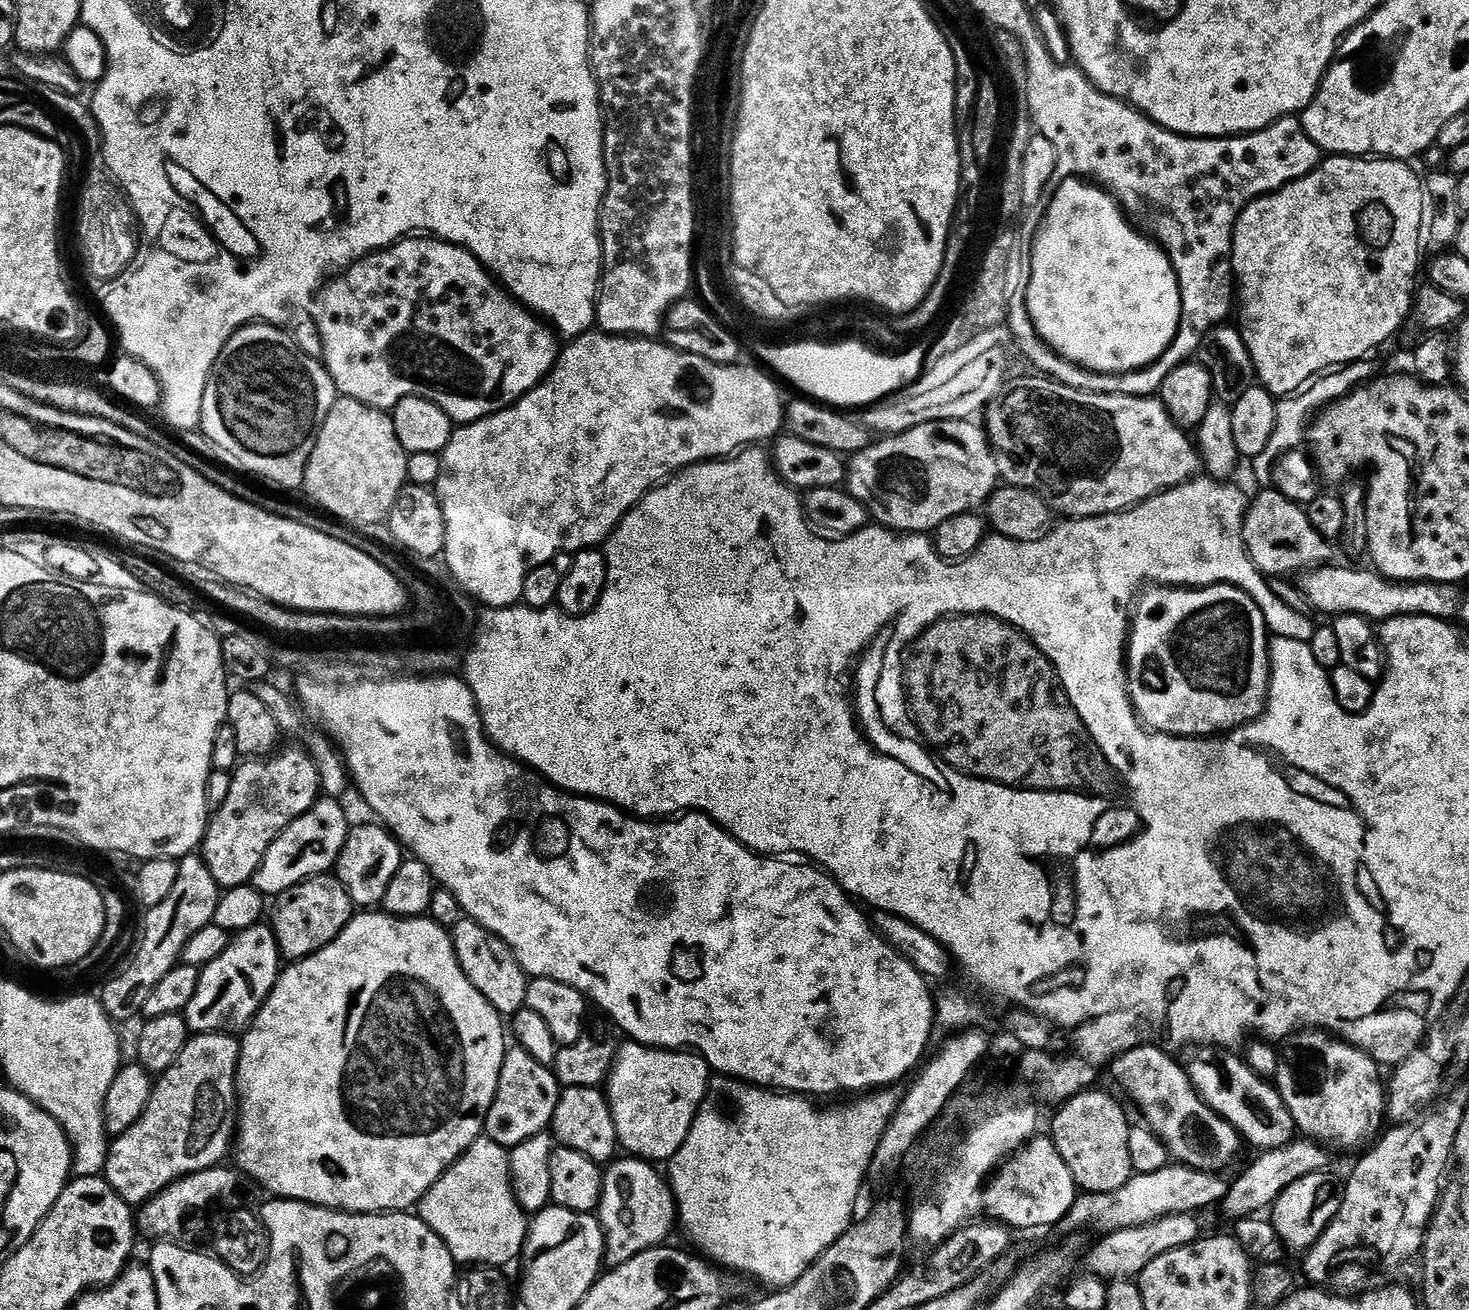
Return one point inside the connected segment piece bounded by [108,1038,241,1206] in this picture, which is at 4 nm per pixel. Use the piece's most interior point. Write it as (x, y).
(178, 1141)

